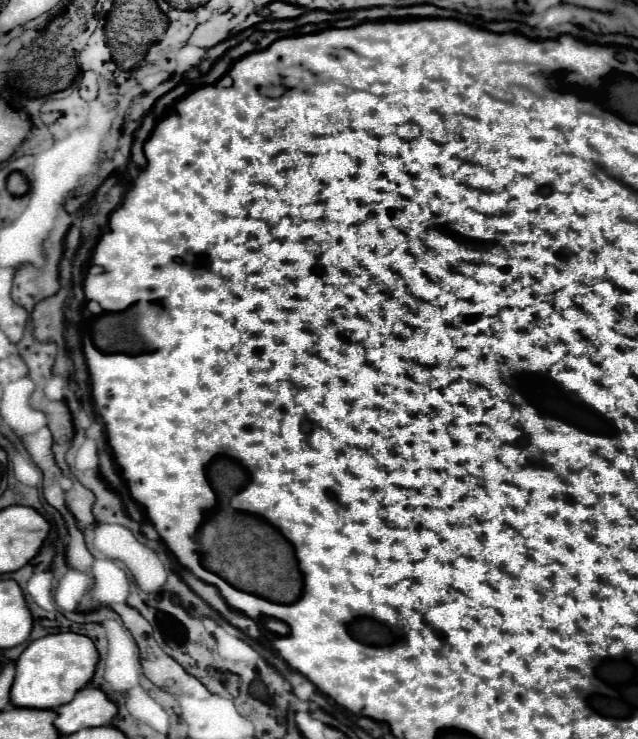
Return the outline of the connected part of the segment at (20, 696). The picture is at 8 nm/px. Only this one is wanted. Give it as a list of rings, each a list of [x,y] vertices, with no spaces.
[[[73,632],[49,634],[33,640],[15,662],[15,680],[11,686],[11,704],[15,708],[41,708],[55,710],[59,704],[67,704],[79,688],[87,686],[93,678],[99,654],[87,636]]]

